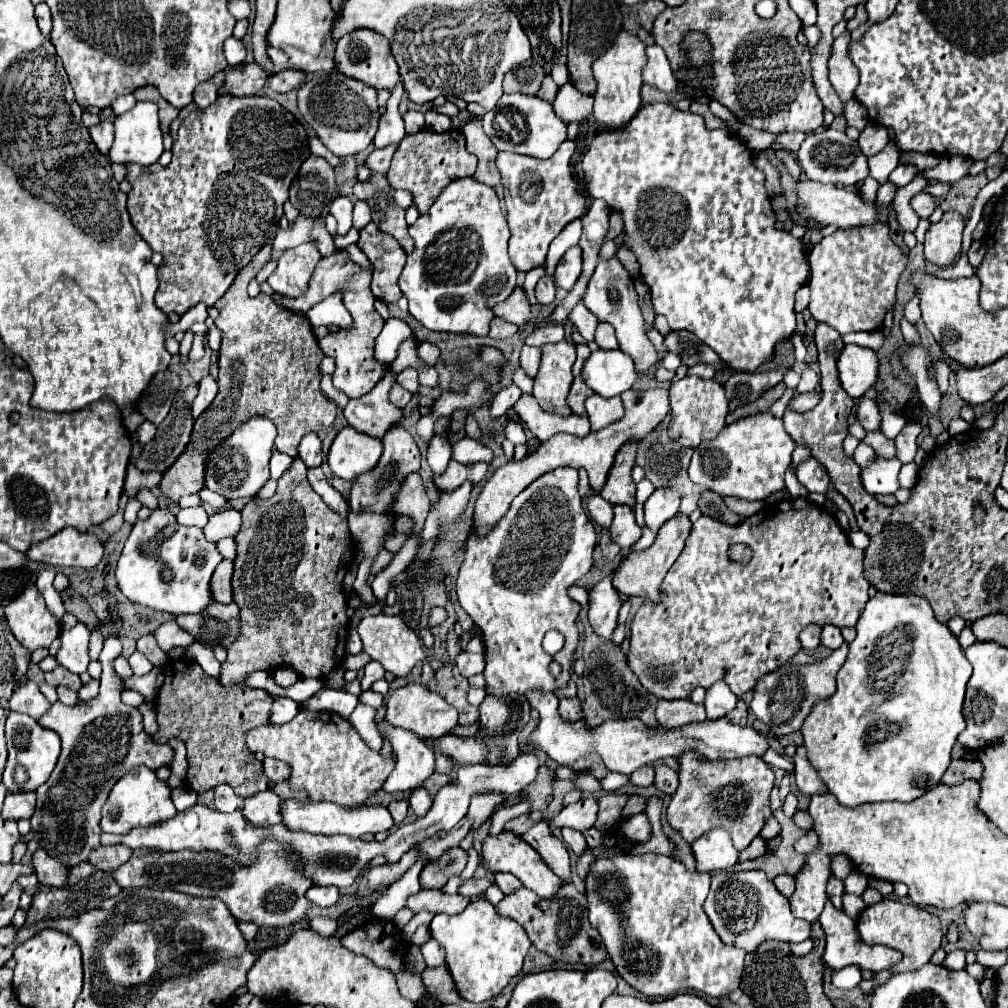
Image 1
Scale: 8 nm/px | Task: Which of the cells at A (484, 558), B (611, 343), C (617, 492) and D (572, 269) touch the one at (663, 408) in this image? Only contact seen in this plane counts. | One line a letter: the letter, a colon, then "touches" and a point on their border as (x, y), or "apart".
A: touches (519, 493)
B: apart
C: touches (610, 472)
D: apart

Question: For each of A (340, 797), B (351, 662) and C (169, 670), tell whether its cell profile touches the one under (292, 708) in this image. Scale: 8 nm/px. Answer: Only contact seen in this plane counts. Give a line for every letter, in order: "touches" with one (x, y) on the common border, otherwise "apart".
A: touches (286, 721)
B: apart
C: touches (269, 710)

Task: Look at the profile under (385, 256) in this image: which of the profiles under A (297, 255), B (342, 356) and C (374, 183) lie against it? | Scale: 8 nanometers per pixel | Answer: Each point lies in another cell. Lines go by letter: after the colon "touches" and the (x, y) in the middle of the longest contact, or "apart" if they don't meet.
A: apart
B: touches (370, 286)
C: touches (390, 235)

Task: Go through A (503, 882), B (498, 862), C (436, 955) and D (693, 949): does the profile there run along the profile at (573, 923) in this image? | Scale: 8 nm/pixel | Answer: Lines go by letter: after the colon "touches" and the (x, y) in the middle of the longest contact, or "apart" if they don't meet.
A: touches (514, 891)
B: touches (536, 893)
C: apart
D: touches (599, 934)

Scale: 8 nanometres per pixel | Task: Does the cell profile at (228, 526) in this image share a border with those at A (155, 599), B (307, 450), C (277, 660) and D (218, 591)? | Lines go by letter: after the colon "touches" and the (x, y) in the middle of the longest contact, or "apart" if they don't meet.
A: touches (206, 537)
B: apart
C: touches (239, 526)
D: apart

